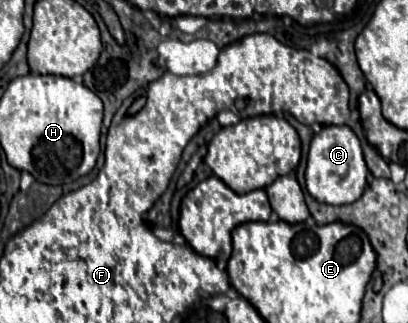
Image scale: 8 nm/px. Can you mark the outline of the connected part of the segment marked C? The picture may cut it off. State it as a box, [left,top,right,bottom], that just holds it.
[306,125,368,205]

